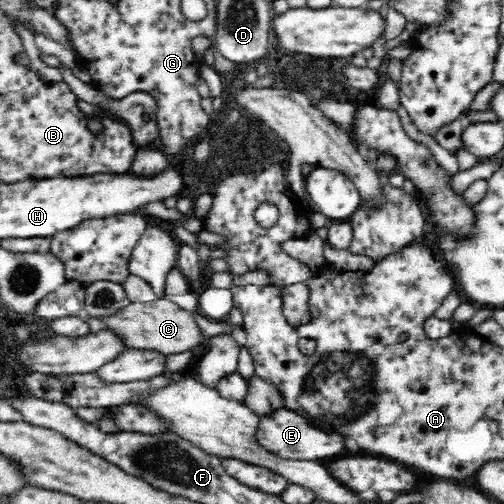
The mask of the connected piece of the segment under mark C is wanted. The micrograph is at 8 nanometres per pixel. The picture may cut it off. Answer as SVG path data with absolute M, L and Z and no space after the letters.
M163 297L150 302L130 303L124 309L109 317L100 318L104 326L116 330L122 339L126 339L128 348L158 351L164 354L178 354L186 350L194 350L200 345L206 345L208 338L200 332L198 324L194 321L190 311Z

